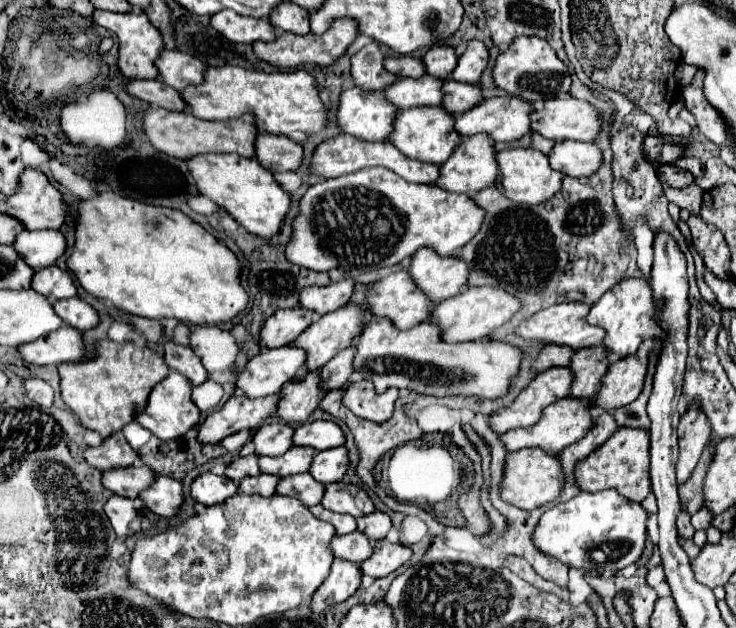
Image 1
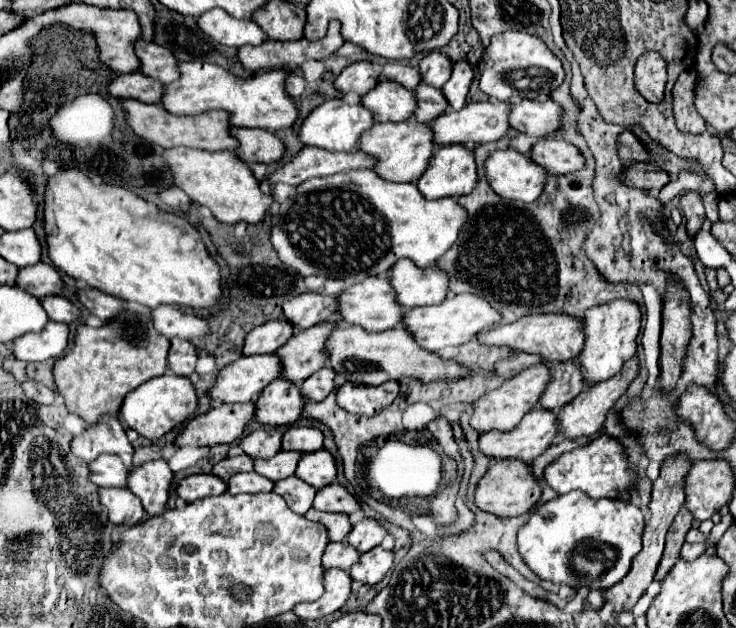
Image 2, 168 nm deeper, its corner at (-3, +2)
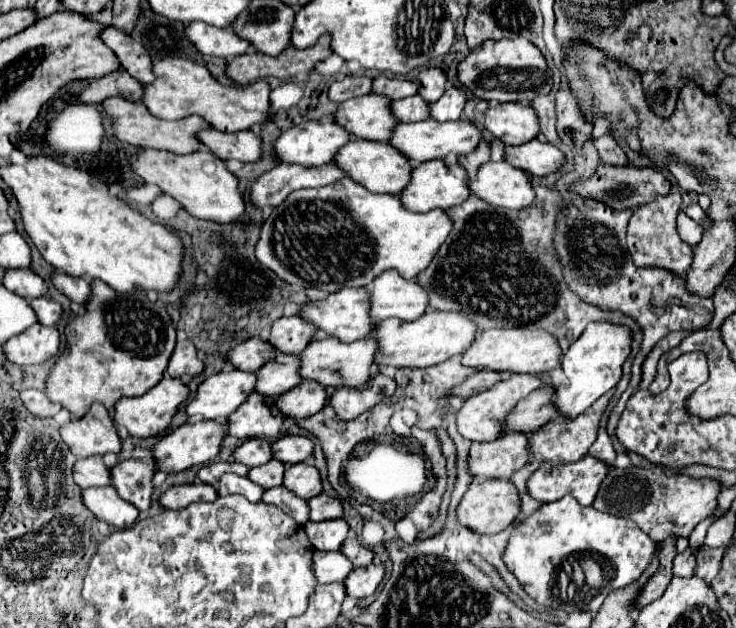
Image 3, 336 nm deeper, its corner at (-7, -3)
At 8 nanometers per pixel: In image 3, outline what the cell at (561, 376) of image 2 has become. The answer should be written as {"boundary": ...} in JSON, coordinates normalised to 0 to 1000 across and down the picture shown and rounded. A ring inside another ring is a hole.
{"boundary":[[[734,616],[712,632],[685,667],[685,689],[723,689],[745,674],[755,661],[755,651],[750,648],[750,629],[753,616]]]}

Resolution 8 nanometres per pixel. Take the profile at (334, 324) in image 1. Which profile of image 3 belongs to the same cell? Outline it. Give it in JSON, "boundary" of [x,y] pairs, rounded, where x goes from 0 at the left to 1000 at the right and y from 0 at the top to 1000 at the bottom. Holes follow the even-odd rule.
{"boundary":[[[378,562],[370,575],[348,591],[348,626],[372,635],[405,613],[408,568]]]}

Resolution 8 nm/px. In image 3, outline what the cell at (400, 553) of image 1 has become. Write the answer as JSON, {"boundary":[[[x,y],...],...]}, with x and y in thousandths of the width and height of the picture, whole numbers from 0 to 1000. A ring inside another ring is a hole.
{"boundary":[[[503,896],[497,903],[478,906],[478,912],[467,922],[470,947],[481,954],[503,951],[511,941],[514,928],[519,925],[519,916],[522,916],[522,903],[516,896]]]}

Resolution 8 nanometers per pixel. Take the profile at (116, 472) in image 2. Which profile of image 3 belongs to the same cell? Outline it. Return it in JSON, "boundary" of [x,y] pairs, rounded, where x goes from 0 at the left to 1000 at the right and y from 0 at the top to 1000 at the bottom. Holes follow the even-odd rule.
{"boundary":[[[133,725],[106,731],[103,740],[98,744],[98,760],[101,760],[101,769],[111,779],[149,772],[149,747],[141,740],[139,728]]]}

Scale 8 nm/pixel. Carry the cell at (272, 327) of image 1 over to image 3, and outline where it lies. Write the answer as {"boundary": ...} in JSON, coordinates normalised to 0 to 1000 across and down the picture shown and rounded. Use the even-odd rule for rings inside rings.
{"boundary":[[[342,537],[342,540],[334,540],[332,546],[323,546],[321,553],[315,553],[307,565],[307,575],[326,591],[345,594],[361,575],[367,575],[372,565],[375,565],[375,559],[367,546],[356,543],[353,537]]]}

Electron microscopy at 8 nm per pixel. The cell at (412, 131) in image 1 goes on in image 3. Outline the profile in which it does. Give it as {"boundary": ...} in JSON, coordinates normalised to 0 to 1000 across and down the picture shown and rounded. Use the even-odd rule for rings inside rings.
{"boundary":[[[476,221],[467,234],[459,237],[457,253],[451,253],[451,260],[457,260],[457,266],[462,266],[470,282],[495,295],[500,304],[530,307],[530,311],[541,311],[554,295],[557,272],[560,272],[557,256],[549,247],[543,247],[535,234],[514,225],[495,225],[495,221]]]}

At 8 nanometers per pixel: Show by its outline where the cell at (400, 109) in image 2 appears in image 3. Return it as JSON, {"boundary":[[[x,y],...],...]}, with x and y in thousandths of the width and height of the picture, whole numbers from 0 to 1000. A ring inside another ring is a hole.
{"boundary":[[[495,151],[484,158],[473,158],[459,167],[454,180],[454,193],[467,202],[484,221],[500,225],[527,225],[538,189],[527,170],[527,154]]]}

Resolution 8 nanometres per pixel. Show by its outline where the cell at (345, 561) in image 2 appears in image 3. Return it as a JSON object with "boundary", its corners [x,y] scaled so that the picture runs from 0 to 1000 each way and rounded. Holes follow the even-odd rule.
{"boundary":[[[429,877],[424,884],[424,912],[432,928],[465,928],[478,906],[462,877]]]}

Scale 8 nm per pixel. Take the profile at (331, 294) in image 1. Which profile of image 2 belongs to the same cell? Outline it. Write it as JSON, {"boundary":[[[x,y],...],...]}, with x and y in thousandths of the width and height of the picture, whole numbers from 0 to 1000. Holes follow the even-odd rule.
{"boundary":[[[413,465],[391,481],[386,481],[386,503],[402,522],[416,525],[427,516],[446,510],[457,497],[457,475],[432,465]]]}

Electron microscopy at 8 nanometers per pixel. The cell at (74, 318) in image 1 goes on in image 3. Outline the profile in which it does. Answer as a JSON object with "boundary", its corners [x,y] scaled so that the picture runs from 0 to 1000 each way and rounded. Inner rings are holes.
{"boundary":[[[49,473],[41,479],[43,492],[49,495],[49,505],[52,505],[52,514],[54,518],[76,518],[82,511],[82,502],[84,502],[84,489],[63,473]]]}

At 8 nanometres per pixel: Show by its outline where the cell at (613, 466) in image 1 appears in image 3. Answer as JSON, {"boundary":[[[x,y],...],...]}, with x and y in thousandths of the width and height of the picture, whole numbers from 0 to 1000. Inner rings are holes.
{"boundary":[[[796,725],[788,734],[774,737],[774,740],[764,740],[764,744],[734,740],[720,756],[720,763],[715,766],[715,775],[717,775],[720,791],[734,798],[734,801],[747,801],[747,798],[755,798],[755,795],[761,795],[766,788],[777,788],[777,791],[783,791],[783,798],[788,804],[804,804],[804,798],[807,798],[807,791],[813,785],[813,775],[818,769],[818,763],[823,760],[823,753],[826,753],[826,740],[823,737]]]}

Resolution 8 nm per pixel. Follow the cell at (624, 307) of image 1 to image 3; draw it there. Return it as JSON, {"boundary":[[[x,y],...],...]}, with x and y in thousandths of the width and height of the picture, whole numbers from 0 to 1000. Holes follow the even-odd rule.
{"boundary":[[[802,514],[791,537],[780,543],[772,556],[772,562],[764,568],[764,591],[769,597],[769,607],[753,616],[753,648],[758,661],[769,667],[780,667],[788,658],[793,658],[813,632],[818,632],[823,623],[829,623],[845,597],[845,578],[851,575],[856,562],[856,543],[859,530],[848,521],[829,518],[829,514]]]}

